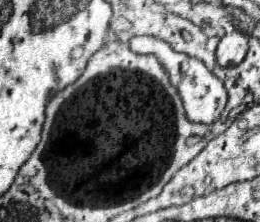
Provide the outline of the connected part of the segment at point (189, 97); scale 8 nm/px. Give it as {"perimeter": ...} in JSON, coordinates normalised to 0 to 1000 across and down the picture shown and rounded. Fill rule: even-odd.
{"perimeter":[[[581,158],[512,167],[512,176],[504,176],[504,230],[512,230],[512,239],[542,239],[542,248],[581,239],[581,248],[604,257],[604,275],[612,275],[612,284],[627,293],[627,311],[650,329],[658,383],[688,410],[727,545],[804,563],[812,545],[835,545],[835,536],[850,527],[850,509],[858,509],[858,491],[865,491],[865,464],[873,464],[873,410],[865,410],[858,365],[842,365],[842,356],[788,302],[781,275],[742,266],[742,257],[712,248],[712,239],[681,239],[681,230],[658,221],[650,194],[604,176],[604,167],[581,167]]]}

